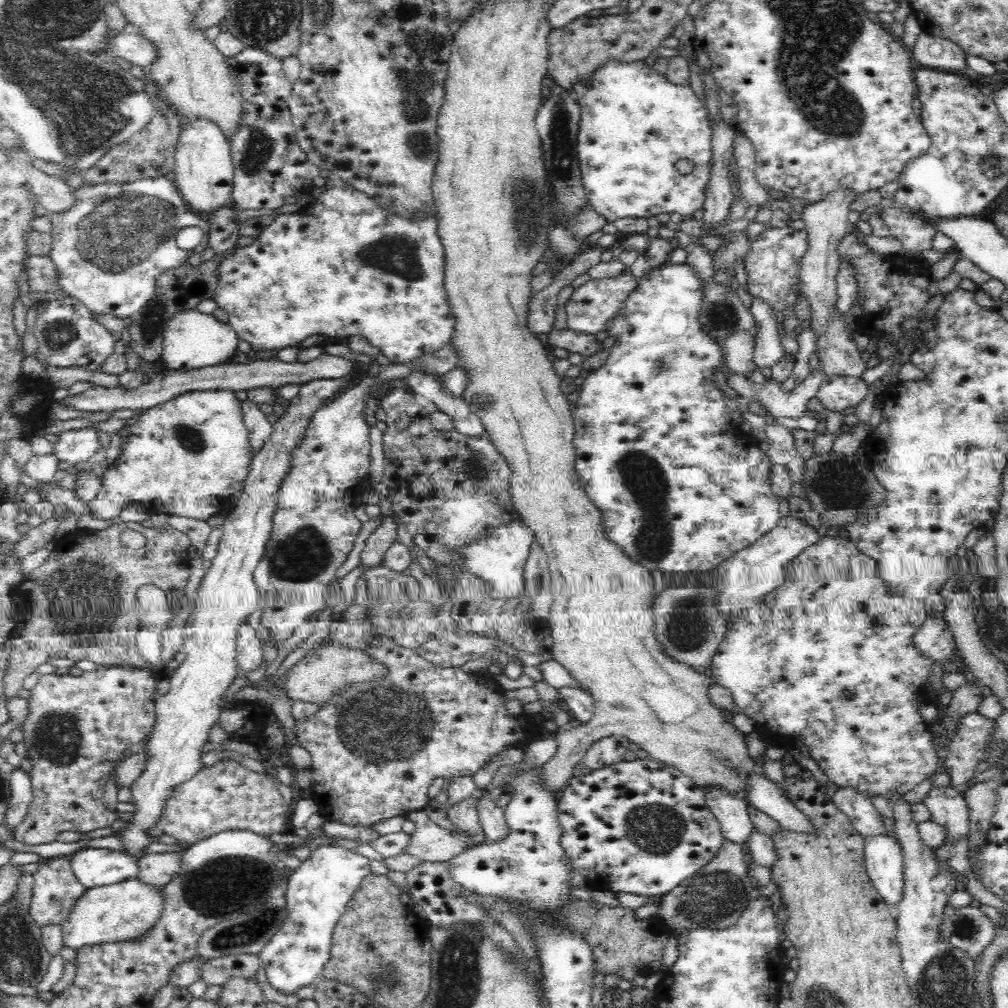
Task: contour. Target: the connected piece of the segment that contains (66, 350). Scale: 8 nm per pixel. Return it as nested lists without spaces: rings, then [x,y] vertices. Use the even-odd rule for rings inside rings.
[[[67,297],[52,300],[35,322],[34,335],[40,354],[48,357],[51,367],[80,367],[90,372],[100,372],[102,364],[115,353],[118,336],[92,319],[92,312],[82,301]]]

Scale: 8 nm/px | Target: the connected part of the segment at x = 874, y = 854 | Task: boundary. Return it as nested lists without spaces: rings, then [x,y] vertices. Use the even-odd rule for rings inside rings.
[[[889,836],[864,838],[865,867],[873,888],[888,906],[899,906],[903,899],[903,856],[902,849]]]

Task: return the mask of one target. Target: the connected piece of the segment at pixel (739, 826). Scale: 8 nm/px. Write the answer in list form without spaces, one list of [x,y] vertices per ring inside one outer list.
[[[704,788],[706,805],[721,824],[722,836],[734,844],[748,845],[754,825],[748,816],[746,801],[725,790]]]

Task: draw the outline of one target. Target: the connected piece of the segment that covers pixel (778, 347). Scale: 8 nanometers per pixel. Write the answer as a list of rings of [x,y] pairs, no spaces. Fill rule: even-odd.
[[[753,300],[750,314],[757,317],[760,325],[760,331],[757,334],[756,348],[754,348],[754,363],[761,369],[768,368],[773,369],[774,364],[778,364],[784,356],[786,351],[782,347],[782,341],[780,341],[780,334],[778,328],[776,328],[775,319],[771,316],[768,305],[759,300]]]

